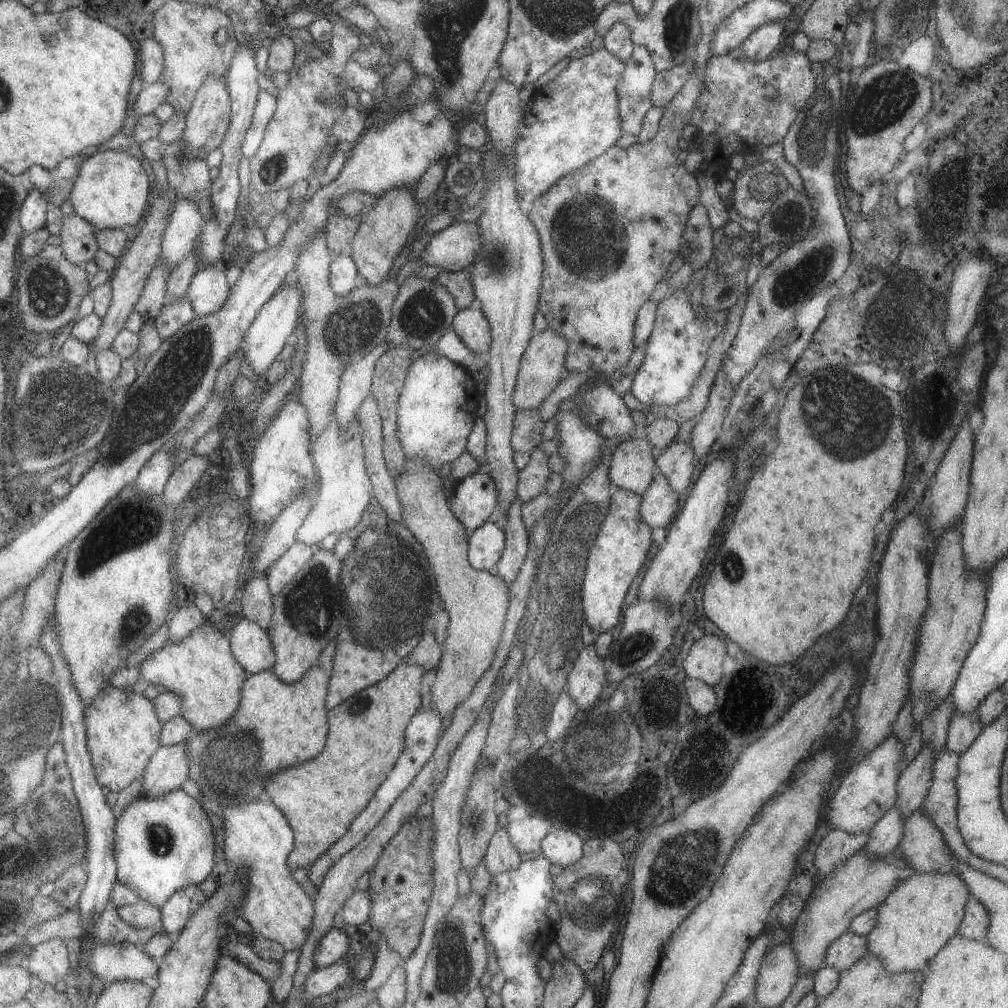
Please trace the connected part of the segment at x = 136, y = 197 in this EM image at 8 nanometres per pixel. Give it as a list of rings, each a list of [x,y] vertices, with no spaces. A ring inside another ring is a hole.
[[[91,150],[83,154],[83,162],[75,174],[75,182],[71,184],[73,188],[69,194],[69,202],[73,206],[73,214],[77,214],[95,228],[97,246],[111,258],[121,256],[127,244],[125,228],[135,226],[145,216],[143,210],[149,196],[147,182],[149,178],[143,166],[127,152]]]

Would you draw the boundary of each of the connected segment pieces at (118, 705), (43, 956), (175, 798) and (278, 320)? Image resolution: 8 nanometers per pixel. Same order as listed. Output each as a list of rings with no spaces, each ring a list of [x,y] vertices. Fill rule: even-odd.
[[[107,686],[95,698],[91,708],[85,710],[83,722],[95,780],[107,792],[119,794],[125,786],[141,778],[149,758],[161,748],[159,732],[163,724],[155,716],[153,700],[147,700],[141,694],[133,694],[131,690]]]
[[[59,938],[35,946],[27,958],[25,968],[31,976],[37,976],[41,982],[49,986],[55,986],[61,980],[67,984],[71,982],[67,976],[71,972],[69,954],[65,950],[65,942]]]
[[[181,788],[171,790],[161,798],[147,798],[139,794],[121,810],[119,816],[115,816],[113,832],[117,884],[129,886],[137,892],[139,900],[161,908],[163,934],[177,936],[191,918],[191,900],[181,888],[187,884],[197,886],[213,868],[213,836],[203,808]]]
[[[287,286],[287,288],[279,288],[269,302],[257,312],[257,316],[253,318],[253,322],[249,324],[243,340],[241,340],[241,348],[243,348],[243,360],[249,364],[249,372],[253,372],[255,376],[259,376],[259,380],[263,380],[263,374],[267,372],[269,364],[279,356],[279,352],[283,350],[285,344],[289,344],[291,334],[295,332],[299,318],[301,318],[301,290],[297,286]]]

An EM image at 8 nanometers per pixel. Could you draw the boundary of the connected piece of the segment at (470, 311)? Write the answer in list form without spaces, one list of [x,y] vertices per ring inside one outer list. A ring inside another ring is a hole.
[[[473,300],[471,306],[459,310],[453,316],[451,330],[465,344],[465,348],[471,350],[473,354],[485,356],[485,352],[489,350],[491,332],[489,332],[489,324],[487,324],[485,314],[481,312],[477,300]]]

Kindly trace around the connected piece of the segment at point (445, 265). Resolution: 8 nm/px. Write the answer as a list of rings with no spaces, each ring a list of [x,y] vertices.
[[[457,222],[431,234],[419,252],[421,266],[435,266],[441,272],[459,272],[475,260],[479,244],[477,224]]]

